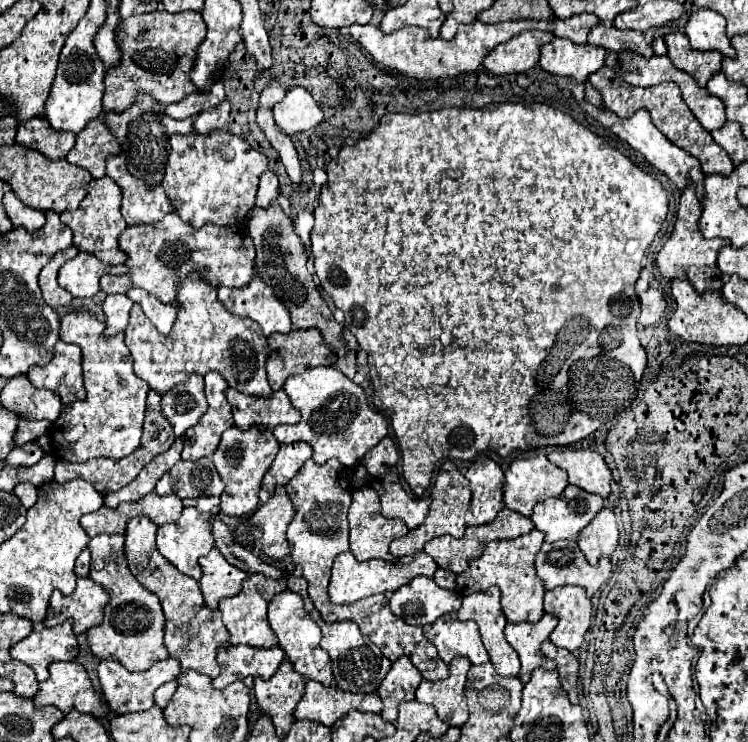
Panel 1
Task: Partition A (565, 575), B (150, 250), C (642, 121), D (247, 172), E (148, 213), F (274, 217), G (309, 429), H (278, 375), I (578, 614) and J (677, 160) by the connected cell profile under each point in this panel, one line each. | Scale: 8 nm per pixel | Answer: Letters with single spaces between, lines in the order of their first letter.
A
B
C J
D
E
F
G
H
I

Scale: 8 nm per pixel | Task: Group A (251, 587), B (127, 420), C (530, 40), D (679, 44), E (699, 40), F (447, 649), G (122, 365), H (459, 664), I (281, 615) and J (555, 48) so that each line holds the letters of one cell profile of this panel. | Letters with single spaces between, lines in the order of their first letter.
A
B G
C
D
E
F
H
I
J

